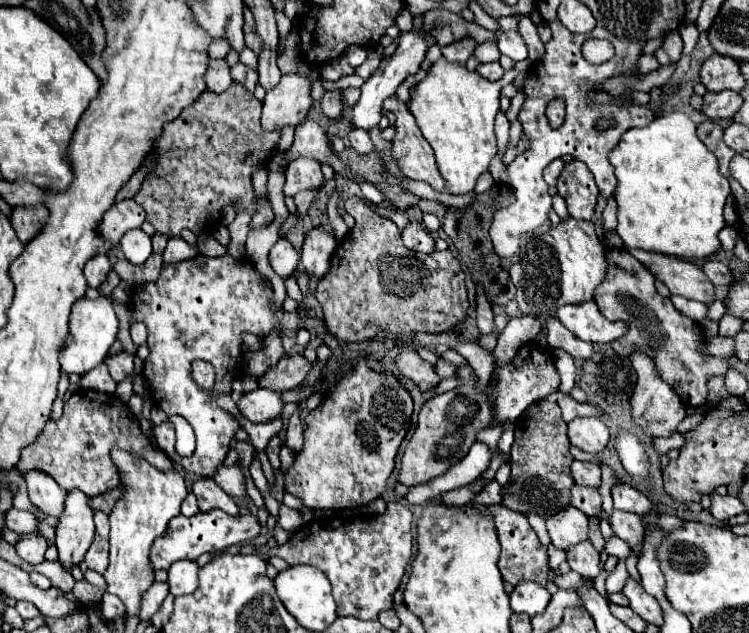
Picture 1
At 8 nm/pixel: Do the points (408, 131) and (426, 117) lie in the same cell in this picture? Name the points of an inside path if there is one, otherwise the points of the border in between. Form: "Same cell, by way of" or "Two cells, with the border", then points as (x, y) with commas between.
Two cells, with the border (407, 104), (408, 110), (418, 123), (422, 136), (434, 151), (435, 161), (440, 174), (446, 179), (445, 191)

